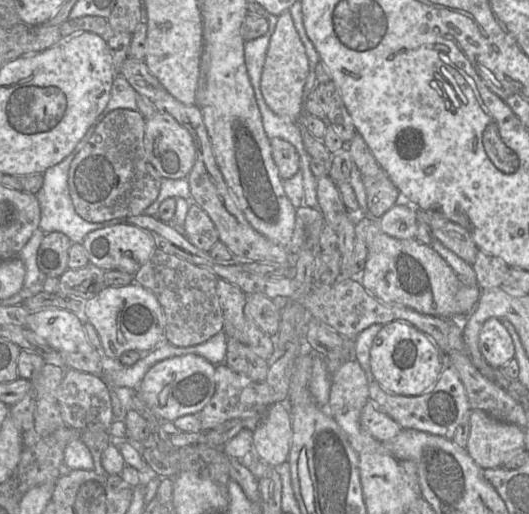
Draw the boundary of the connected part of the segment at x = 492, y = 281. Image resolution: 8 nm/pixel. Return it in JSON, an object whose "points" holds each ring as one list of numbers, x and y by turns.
{"points":[[478,250,472,268,476,273,477,285,481,290,486,290,503,288,503,282,510,266,501,258,496,258]]}

